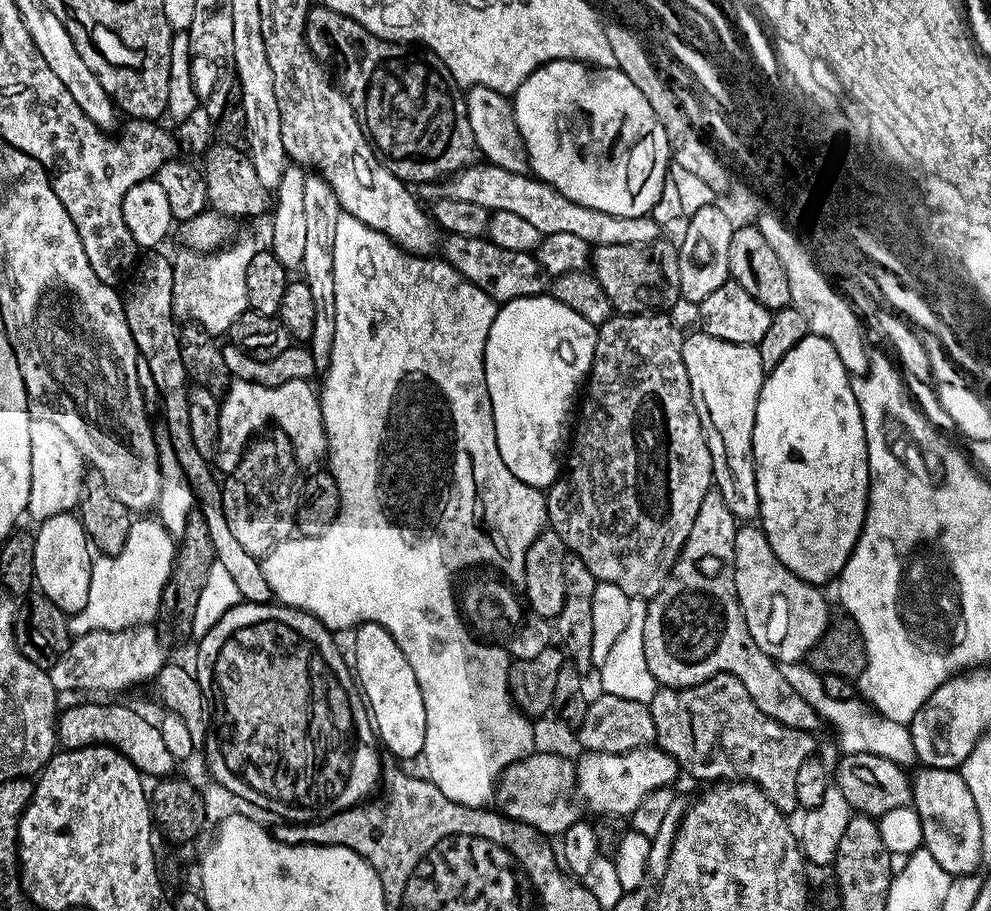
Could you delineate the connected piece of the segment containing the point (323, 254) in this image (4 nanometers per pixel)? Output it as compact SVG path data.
M317 172L306 174L305 183L305 253L300 270L310 290L313 291L315 302L314 334L308 341L308 349L314 358L317 371L327 371L330 360L330 350L334 340L334 245L338 218L342 214L337 195L333 188Z

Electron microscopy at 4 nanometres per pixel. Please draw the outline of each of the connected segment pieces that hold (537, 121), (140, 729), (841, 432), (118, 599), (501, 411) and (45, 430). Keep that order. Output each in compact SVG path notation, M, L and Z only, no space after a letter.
M551 60L549 64L543 64L541 68L533 70L522 82L522 86L518 86L518 90L514 94L514 107L520 137L524 140L528 151L528 167L531 175L535 176L537 180L554 186L554 190L558 190L558 194L566 194L566 198L570 198L570 202L590 206L590 210L606 210L606 214L614 214L622 218L649 215L655 204L659 202L664 179L670 172L670 153L666 130L662 130L662 122L658 122L654 110L650 110L650 102L646 102L642 90L638 90L638 86L634 86L634 82L630 82L630 78L626 78L626 74L622 74L619 68L597 68L578 60Z
M82 702L74 704L59 713L56 723L57 743L65 750L72 751L78 748L92 747L95 743L103 744L105 747L113 747L126 757L129 762L138 769L145 777L154 776L156 780L169 777L176 767L176 761L166 748L162 739L159 725L144 718L134 709L122 704L104 704L102 702Z
M809 335L778 362L765 375L764 385L758 398L758 410L754 422L754 458L756 459L756 485L760 499L759 527L763 528L770 546L778 554L778 558L792 573L800 576L807 584L824 586L828 579L839 577L844 563L850 558L854 546L860 540L862 517L868 507L868 447L866 446L866 430L864 429L865 413L860 410L860 403L856 401L856 390L853 377L848 368L842 366L842 358L838 358L838 350L826 342L826 338Z
M148 518L133 519L130 534L133 538L140 536L140 544L129 542L122 546L118 554L111 556L112 564L116 564L112 576L118 583L124 584L128 580L128 588L116 588L112 592L112 624L111 631L138 628L153 623L156 611L162 608L164 587L172 577L172 563L176 561L178 547L174 537L163 527L159 519L144 520Z
M551 294L518 298L517 300L509 300L499 305L496 317L494 318L494 326L490 326L490 334L488 335L486 350L484 351L484 373L486 374L486 386L490 390L490 402L494 410L494 434L498 442L498 454L502 454L502 462L506 462L506 470L510 470L510 474L514 474L514 478L526 482L526 486L547 490L551 488L556 477L561 475L562 448L560 452L560 443L563 440L565 443L566 437L569 435L570 425L574 420L574 405L581 395L582 385L587 381L588 374L592 370L596 330L597 325L586 322L586 318L582 318L582 314L574 314L574 310L570 310L570 306L562 306L562 302L558 302Z
M33 419L28 429L30 430L30 496L27 515L33 516L33 521L39 522L59 512L72 512L79 505L80 494L84 490L86 471L84 456L74 446L74 442L70 442L70 438L66 438L66 434L62 434L62 430L54 426L54 422Z

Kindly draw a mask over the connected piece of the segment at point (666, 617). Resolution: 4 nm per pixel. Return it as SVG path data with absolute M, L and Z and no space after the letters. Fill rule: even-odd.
M715 490L708 492L706 498L702 498L702 506L698 506L694 526L690 526L690 538L686 538L682 546L680 558L672 568L672 575L668 577L662 590L658 590L658 594L647 601L644 636L646 663L657 685L666 688L689 688L723 672L734 674L734 678L738 678L742 686L750 690L750 698L754 698L762 714L774 718L787 728L815 733L816 727L821 727L822 724L820 715L810 706L810 702L806 702L799 694L794 694L790 682L782 678L780 664L767 656L758 642L754 642L754 638L750 638L734 582L734 534L737 527L738 521L726 506L722 494Z

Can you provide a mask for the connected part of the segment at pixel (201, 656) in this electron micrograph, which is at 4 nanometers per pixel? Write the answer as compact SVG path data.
M237 602L218 617L216 625L198 640L200 649L196 652L194 675L200 684L205 701L210 705L208 733L204 735L202 745L207 775L212 777L216 773L216 760L223 761L231 780L244 784L244 788L249 788L251 792L264 797L264 800L267 800L267 811L280 812L279 819L284 822L324 820L327 816L344 812L347 808L354 808L357 804L367 801L373 795L371 792L375 788L377 791L382 780L382 763L380 764L382 752L378 747L378 737L367 703L358 687L358 681L349 661L346 656L344 661L344 656L332 636L335 636L333 629L298 608L290 608L279 602L266 604Z

